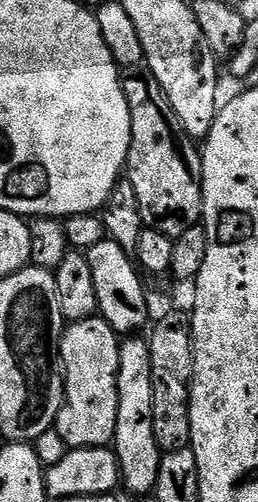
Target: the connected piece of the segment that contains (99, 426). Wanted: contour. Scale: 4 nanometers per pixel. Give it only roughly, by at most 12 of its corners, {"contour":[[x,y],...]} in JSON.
{"contour":[[104,318],[59,339],[63,406],[70,449],[110,447],[119,343]]}

